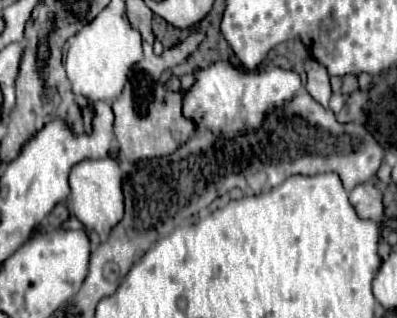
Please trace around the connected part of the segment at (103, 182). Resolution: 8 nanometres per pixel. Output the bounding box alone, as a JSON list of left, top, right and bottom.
[69,157,123,239]

